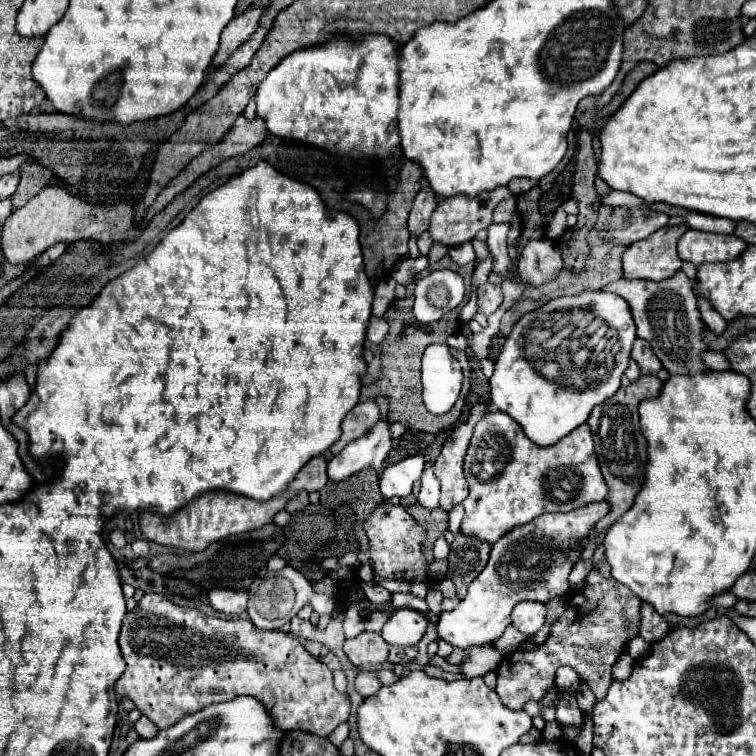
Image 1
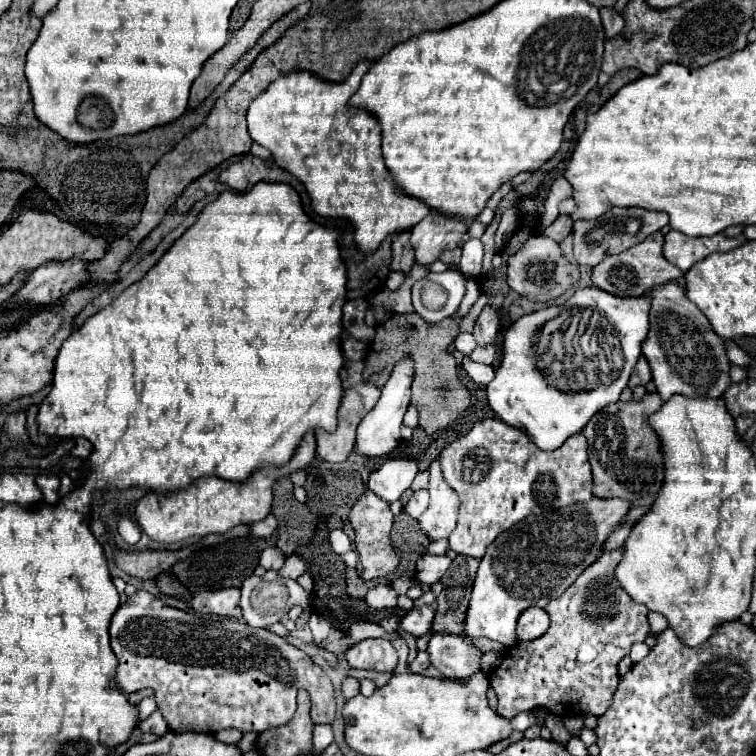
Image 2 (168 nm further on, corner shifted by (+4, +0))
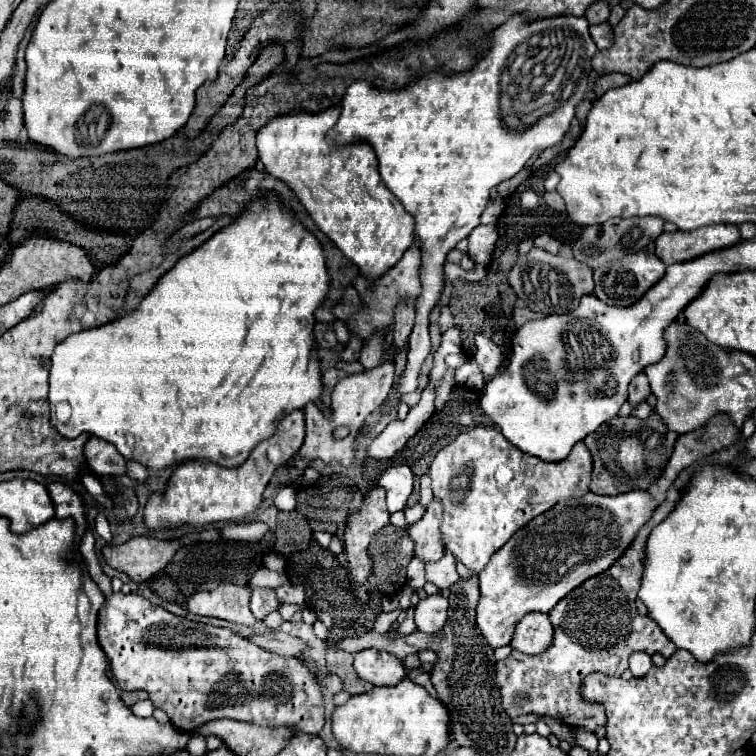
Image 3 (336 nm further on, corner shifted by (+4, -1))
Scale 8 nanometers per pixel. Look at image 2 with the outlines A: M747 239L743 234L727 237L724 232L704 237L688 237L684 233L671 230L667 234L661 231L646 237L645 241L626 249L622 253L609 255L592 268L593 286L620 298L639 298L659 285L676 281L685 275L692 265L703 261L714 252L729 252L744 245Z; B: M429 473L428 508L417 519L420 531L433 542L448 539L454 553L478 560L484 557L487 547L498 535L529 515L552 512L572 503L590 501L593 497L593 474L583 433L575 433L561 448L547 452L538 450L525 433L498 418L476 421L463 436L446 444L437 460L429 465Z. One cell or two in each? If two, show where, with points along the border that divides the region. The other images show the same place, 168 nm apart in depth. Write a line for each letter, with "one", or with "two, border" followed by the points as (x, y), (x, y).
A: two, border (665, 234), (662, 245), (663, 256), (684, 272)
B: two, border (438, 460), (445, 482), (457, 495), (459, 501), (456, 524), (448, 536), (449, 539)

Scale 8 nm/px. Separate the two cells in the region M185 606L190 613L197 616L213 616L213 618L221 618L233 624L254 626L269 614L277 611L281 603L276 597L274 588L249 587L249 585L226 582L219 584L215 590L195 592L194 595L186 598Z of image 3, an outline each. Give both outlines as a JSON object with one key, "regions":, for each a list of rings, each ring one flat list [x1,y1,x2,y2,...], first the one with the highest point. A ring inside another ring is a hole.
{"regions":[[[226,582,215,590,195,592,186,598,185,606,197,616,213,616,233,624,254,626,259,621,252,615,249,602,249,585]],[[250,587,249,607,258,621,263,621,269,614,277,611,281,603,274,588]]]}

